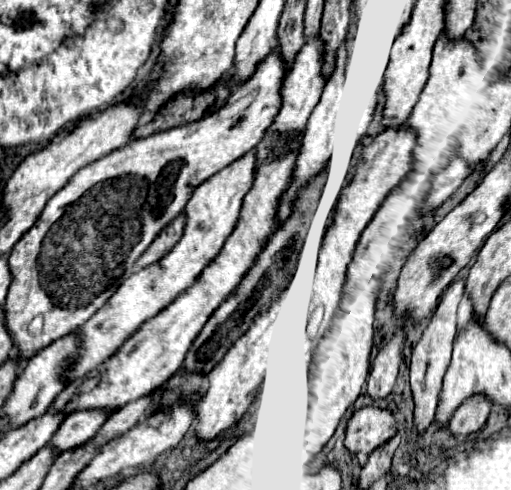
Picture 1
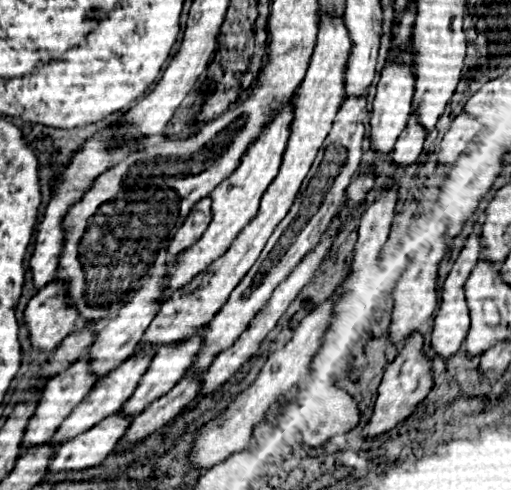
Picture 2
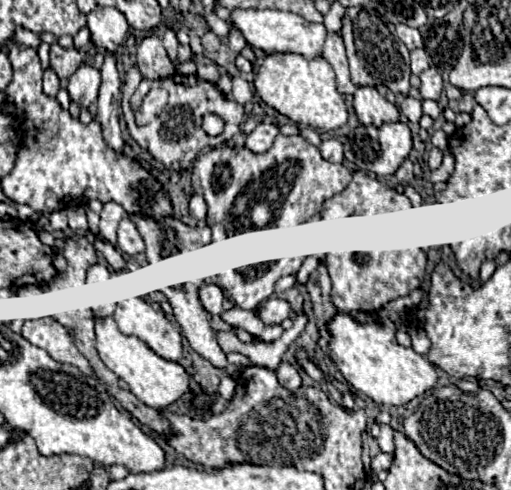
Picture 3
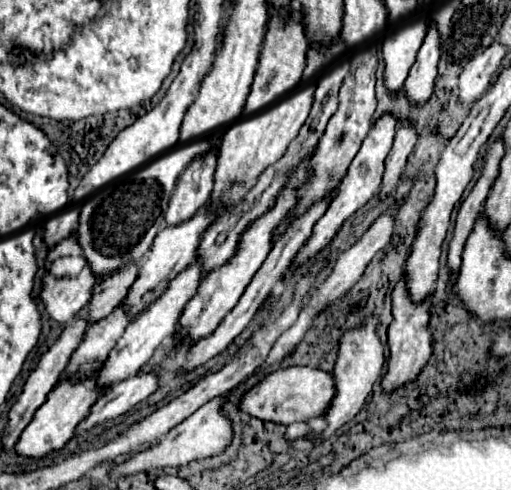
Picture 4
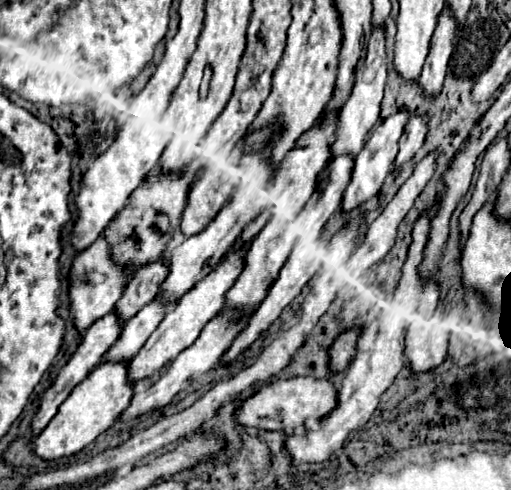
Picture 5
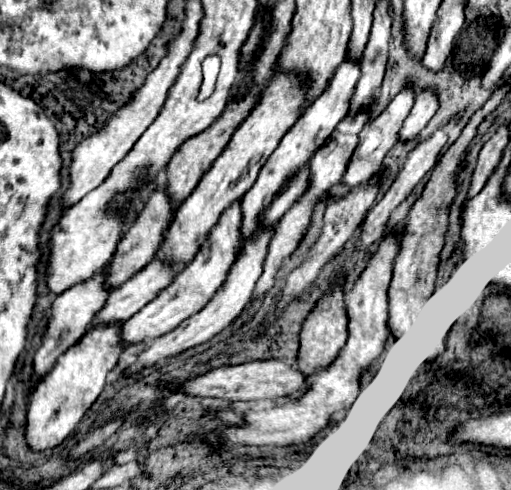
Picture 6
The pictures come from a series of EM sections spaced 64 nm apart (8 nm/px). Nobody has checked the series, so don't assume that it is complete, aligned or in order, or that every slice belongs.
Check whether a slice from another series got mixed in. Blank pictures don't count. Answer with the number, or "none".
3

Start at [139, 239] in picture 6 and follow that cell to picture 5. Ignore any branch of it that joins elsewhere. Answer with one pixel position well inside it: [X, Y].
[147, 283]

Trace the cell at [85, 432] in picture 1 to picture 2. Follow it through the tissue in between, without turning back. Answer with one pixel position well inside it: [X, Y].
[170, 365]

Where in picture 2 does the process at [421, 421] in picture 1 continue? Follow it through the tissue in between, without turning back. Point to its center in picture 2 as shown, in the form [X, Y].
[452, 325]

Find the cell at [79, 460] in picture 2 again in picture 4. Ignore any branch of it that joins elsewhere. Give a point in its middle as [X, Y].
[130, 393]

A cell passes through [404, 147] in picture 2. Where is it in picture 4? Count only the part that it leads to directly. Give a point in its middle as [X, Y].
[420, 86]

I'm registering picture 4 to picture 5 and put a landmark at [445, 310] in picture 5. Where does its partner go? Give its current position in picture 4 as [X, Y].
[448, 302]

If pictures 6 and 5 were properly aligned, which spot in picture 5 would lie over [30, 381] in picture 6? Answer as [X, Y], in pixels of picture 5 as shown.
[57, 391]

